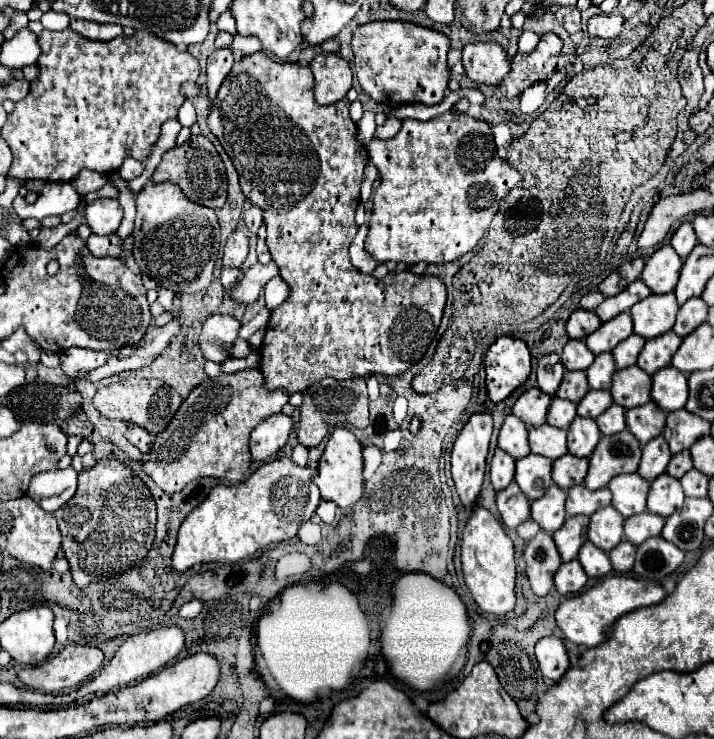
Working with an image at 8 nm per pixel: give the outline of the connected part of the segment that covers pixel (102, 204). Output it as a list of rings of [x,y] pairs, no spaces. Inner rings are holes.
[[[100,198],[86,206],[86,224],[98,236],[108,236],[118,230],[122,222],[122,206],[118,200]]]

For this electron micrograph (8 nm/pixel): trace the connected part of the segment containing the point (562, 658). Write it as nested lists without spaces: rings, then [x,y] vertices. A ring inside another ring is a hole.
[[[556,636],[542,638],[536,644],[536,660],[540,664],[542,674],[546,678],[552,678],[554,682],[558,682],[564,676],[564,672],[568,670],[568,666],[570,666],[566,648],[564,648],[562,640],[558,640]]]

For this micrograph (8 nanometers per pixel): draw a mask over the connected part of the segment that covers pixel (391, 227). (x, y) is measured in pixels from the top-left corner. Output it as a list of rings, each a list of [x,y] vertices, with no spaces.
[[[442,114],[442,116],[436,116],[428,122],[420,122],[420,120],[404,120],[402,124],[402,130],[390,138],[390,140],[378,140],[378,138],[372,138],[370,144],[366,144],[368,148],[368,160],[380,170],[380,186],[378,190],[374,190],[374,196],[372,196],[372,216],[370,216],[370,224],[368,224],[368,234],[366,234],[366,252],[380,264],[384,262],[394,262],[394,264],[406,264],[406,266],[412,266],[412,264],[418,264],[418,262],[426,262],[426,264],[448,264],[456,258],[460,258],[462,254],[470,252],[478,240],[484,236],[484,232],[488,230],[496,210],[498,210],[498,202],[520,182],[520,172],[514,170],[506,160],[502,160],[496,152],[496,144],[494,144],[494,138],[492,138],[492,132],[490,132],[490,126],[482,120],[476,120],[476,118],[470,118],[466,114],[458,114],[458,116],[452,116],[452,114]]]

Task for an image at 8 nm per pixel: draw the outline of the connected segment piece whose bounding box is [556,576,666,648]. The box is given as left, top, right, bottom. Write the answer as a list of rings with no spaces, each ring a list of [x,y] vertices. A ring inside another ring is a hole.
[[[606,576],[604,580],[600,580],[590,590],[562,600],[558,610],[556,610],[556,624],[560,626],[560,630],[564,632],[564,636],[570,642],[594,648],[594,646],[598,646],[606,640],[614,622],[622,614],[632,612],[636,608],[654,606],[654,604],[662,602],[664,596],[666,596],[666,592],[660,584],[654,584],[654,582],[648,582],[648,580],[626,578],[626,576]]]

